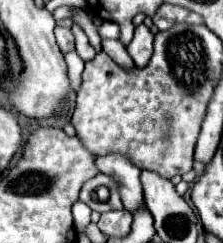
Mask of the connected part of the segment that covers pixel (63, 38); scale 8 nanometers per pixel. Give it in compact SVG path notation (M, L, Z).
M57 26L55 28L55 38L57 38L57 44L61 48L61 52L69 52L75 48L73 44L73 34L69 28L63 28L63 26Z

